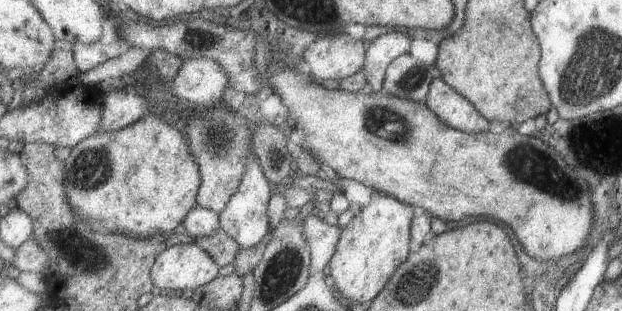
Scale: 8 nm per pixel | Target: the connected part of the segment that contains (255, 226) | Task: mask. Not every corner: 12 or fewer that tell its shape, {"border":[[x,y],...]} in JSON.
{"border":[[251,152],[238,193],[220,213],[242,247],[271,232],[274,194]]}

